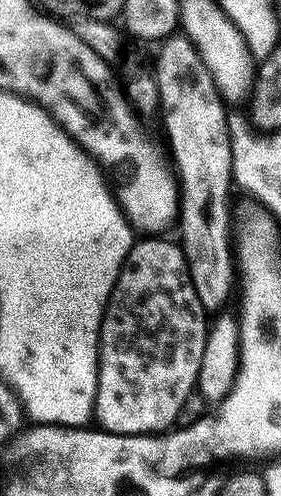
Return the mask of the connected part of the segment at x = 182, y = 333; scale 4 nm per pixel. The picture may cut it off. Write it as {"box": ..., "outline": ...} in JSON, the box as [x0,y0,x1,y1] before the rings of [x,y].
{"box":[94,239,206,436],"outline":[[[140,239],[133,243],[123,268],[116,275],[104,316],[100,320],[94,420],[100,423],[97,425],[103,431],[119,436],[160,434],[177,423],[175,420],[179,418],[188,395],[196,388],[206,339],[205,317],[194,294],[192,279],[188,276],[183,248],[175,239]]]}

